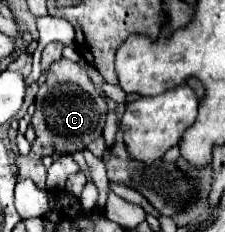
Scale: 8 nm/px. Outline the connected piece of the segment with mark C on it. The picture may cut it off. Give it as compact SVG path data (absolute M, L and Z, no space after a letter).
M61 58L55 62L49 70L47 82L41 84L35 100L35 116L33 126L37 132L37 140L33 142L33 148L29 156L17 156L17 174L21 178L31 178L39 188L45 188L45 174L47 168L41 162L41 156L57 154L57 152L77 152L85 148L89 142L93 142L97 136L101 136L107 104L101 98L99 90L93 86L93 82L87 78L85 70L79 68L75 62L69 62Z

